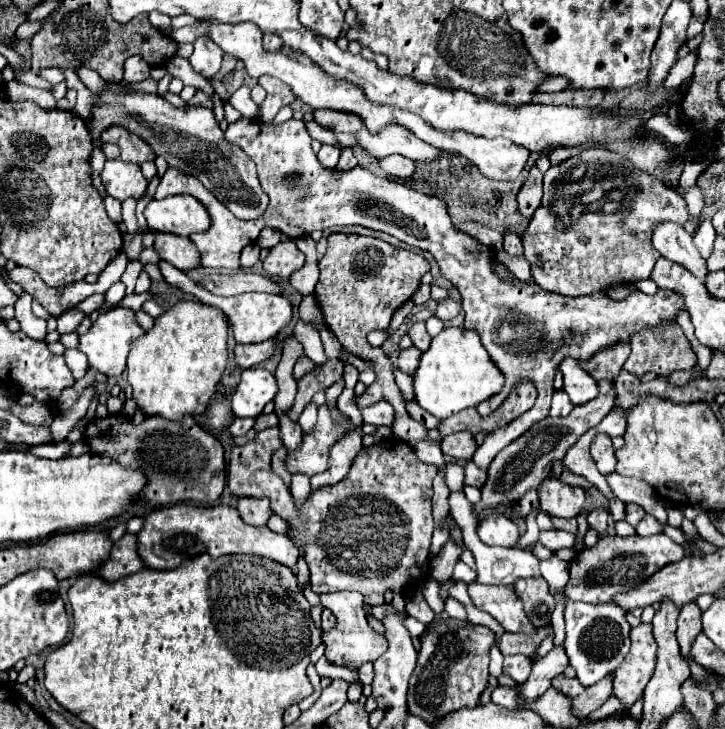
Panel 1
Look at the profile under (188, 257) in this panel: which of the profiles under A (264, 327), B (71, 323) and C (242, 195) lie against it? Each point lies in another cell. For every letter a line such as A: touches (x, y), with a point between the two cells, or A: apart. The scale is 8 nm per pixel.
A: touches (172, 265)
B: apart
C: apart

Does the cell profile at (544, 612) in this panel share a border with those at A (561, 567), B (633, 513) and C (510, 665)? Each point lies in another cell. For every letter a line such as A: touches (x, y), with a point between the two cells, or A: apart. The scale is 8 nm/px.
A: touches (548, 585)
B: apart
C: apart

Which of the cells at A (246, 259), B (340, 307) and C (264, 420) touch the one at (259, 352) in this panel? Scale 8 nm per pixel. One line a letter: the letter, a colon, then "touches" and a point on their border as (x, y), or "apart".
A: apart
B: apart
C: apart

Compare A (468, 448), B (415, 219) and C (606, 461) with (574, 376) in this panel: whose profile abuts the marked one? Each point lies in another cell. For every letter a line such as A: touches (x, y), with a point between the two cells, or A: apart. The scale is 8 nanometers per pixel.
A: apart
B: touches (570, 357)
C: apart

